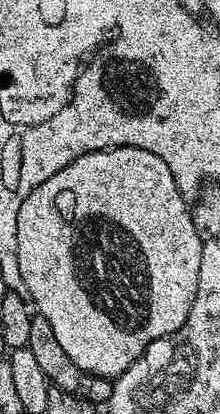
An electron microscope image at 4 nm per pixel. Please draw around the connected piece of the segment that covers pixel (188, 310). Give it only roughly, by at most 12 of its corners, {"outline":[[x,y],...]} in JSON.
{"outline":[[147,149],[19,205],[25,295],[116,379],[193,311],[203,236]]}

